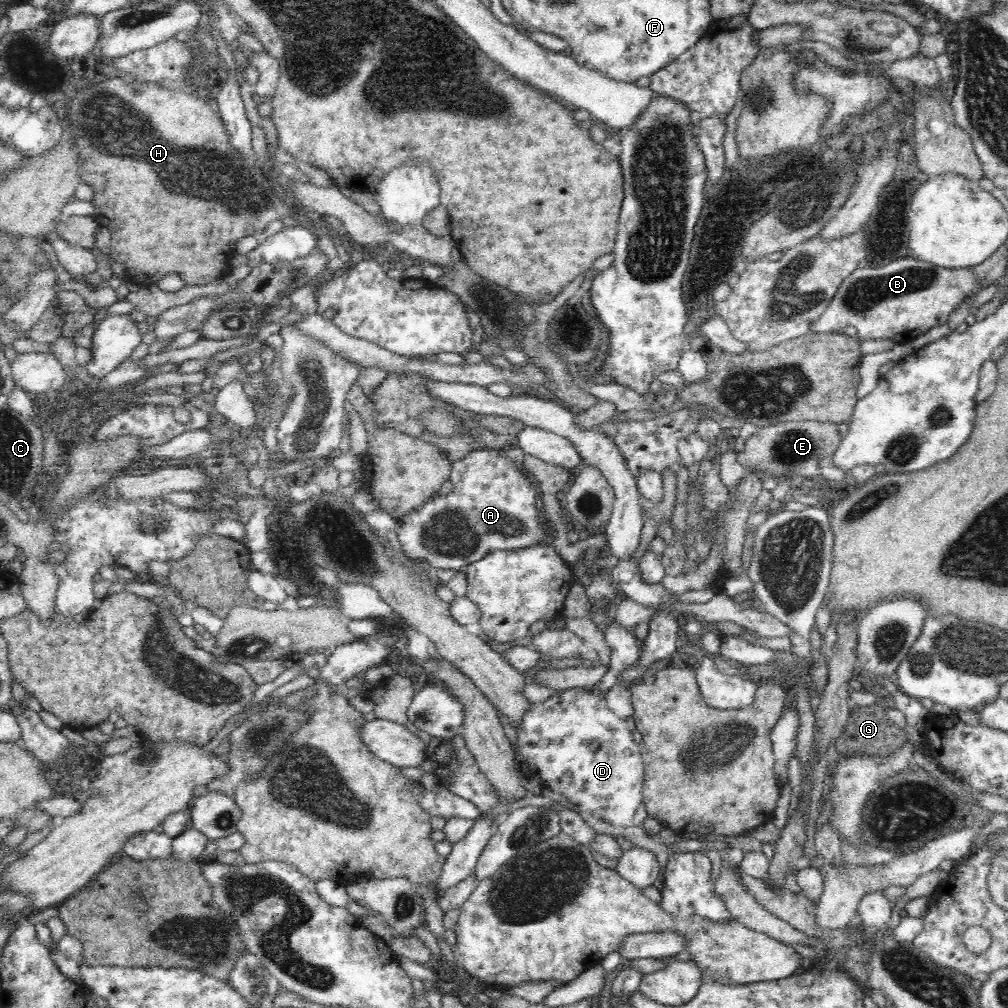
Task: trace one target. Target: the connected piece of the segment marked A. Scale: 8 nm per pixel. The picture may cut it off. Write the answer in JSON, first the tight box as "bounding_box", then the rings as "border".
{"bounding_box":[398,445,551,571],"border":[[[484,445],[482,449],[472,450],[466,457],[453,463],[450,480],[453,489],[448,494],[434,496],[420,509],[409,512],[400,519],[402,530],[398,532],[398,536],[403,544],[403,551],[410,558],[428,560],[434,569],[458,571],[458,568],[480,560],[492,550],[516,550],[537,543],[548,544],[551,534],[548,525],[538,520],[534,483],[528,479],[524,468],[517,467],[514,460],[503,456],[499,449]]]}

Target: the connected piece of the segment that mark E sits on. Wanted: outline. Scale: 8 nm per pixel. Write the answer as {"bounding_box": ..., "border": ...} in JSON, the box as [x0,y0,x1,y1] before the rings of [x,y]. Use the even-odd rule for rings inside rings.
{"bounding_box":[736,420,843,480],"border":[[[802,420],[782,422],[759,428],[744,441],[744,450],[736,452],[737,461],[748,473],[754,473],[762,479],[774,477],[795,480],[799,476],[804,480],[821,480],[819,463],[831,457],[838,449],[843,436],[838,425],[832,421]]]}

